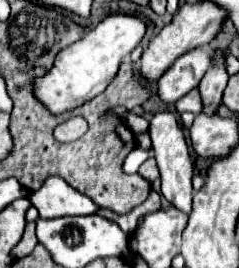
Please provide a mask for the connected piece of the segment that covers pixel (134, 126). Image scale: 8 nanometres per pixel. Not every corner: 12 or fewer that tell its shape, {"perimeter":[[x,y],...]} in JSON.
{"perimeter":[[127,113],[125,123],[134,134],[147,131],[149,121]]}

